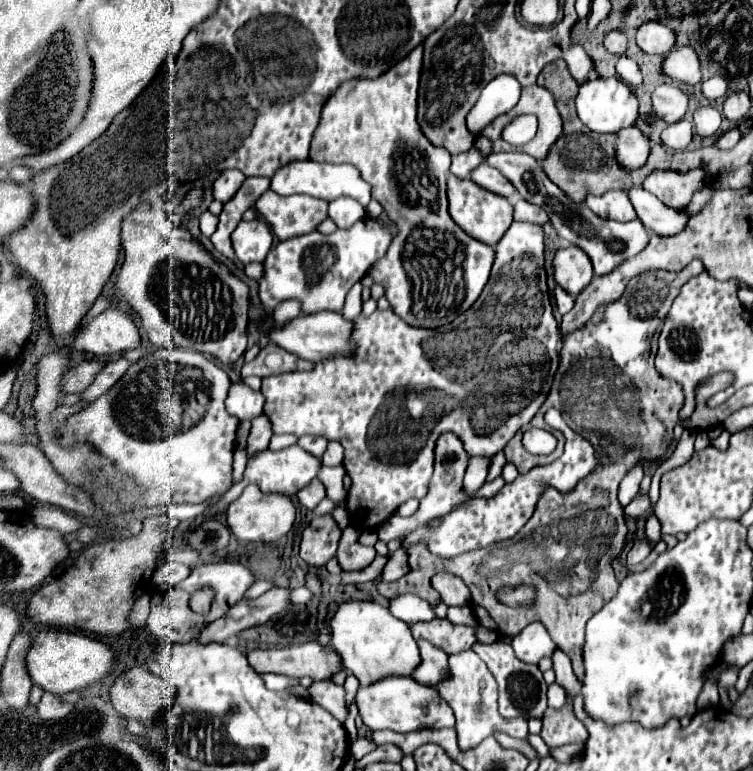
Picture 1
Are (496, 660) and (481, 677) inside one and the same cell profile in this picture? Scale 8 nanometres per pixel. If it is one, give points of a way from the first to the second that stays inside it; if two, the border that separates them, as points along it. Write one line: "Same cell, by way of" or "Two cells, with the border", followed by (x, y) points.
Two cells, with the border (472, 648), (480, 656), (480, 659), (484, 660), (494, 679), (498, 682), (499, 712), (501, 715), (504, 718), (517, 718), (519, 716), (527, 718)

